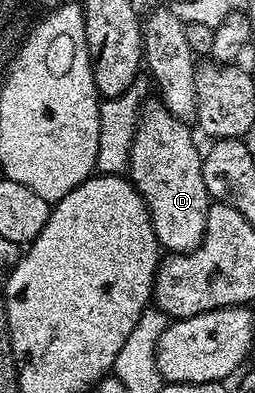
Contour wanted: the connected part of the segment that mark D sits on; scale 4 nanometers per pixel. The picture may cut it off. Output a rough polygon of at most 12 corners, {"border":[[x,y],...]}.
{"border":[[161,103],[139,115],[129,179],[160,246],[191,253],[209,198],[201,149]]}

